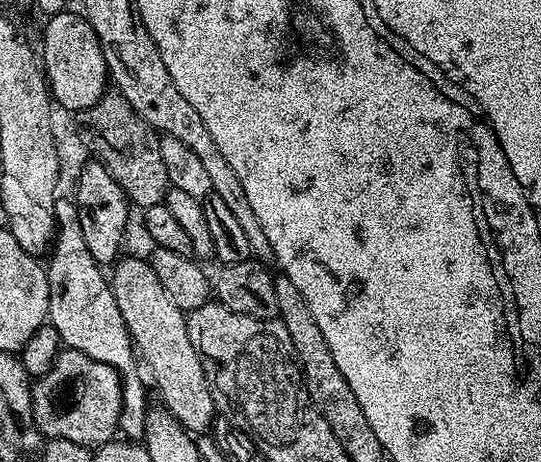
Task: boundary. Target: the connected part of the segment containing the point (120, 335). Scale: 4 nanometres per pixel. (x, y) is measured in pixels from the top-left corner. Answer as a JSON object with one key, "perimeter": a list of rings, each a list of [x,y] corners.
{"perimeter":[[[75,201],[59,203],[56,211],[56,225],[56,236],[50,257],[47,259],[49,262],[46,262],[48,322],[54,328],[58,328],[60,341],[67,349],[82,352],[94,360],[102,360],[120,371],[120,381],[123,382],[124,387],[122,388],[119,433],[128,440],[143,439],[150,409],[148,390],[144,387],[145,375],[138,365],[138,351],[126,328],[126,320],[122,320],[118,300],[114,300],[109,275],[103,274],[100,271],[103,270],[101,263],[96,262],[94,256],[90,256],[90,247],[82,236],[82,224],[78,220]]]}

